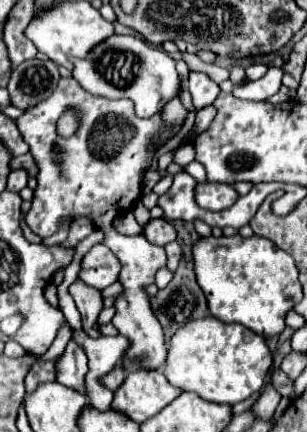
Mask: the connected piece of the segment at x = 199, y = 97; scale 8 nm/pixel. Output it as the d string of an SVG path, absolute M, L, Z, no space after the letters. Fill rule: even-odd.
M191 71L189 73L189 81L187 81L187 87L191 91L191 97L193 97L193 107L199 111L207 105L211 105L215 101L215 97L219 95L219 85L213 83L205 73L195 73Z

